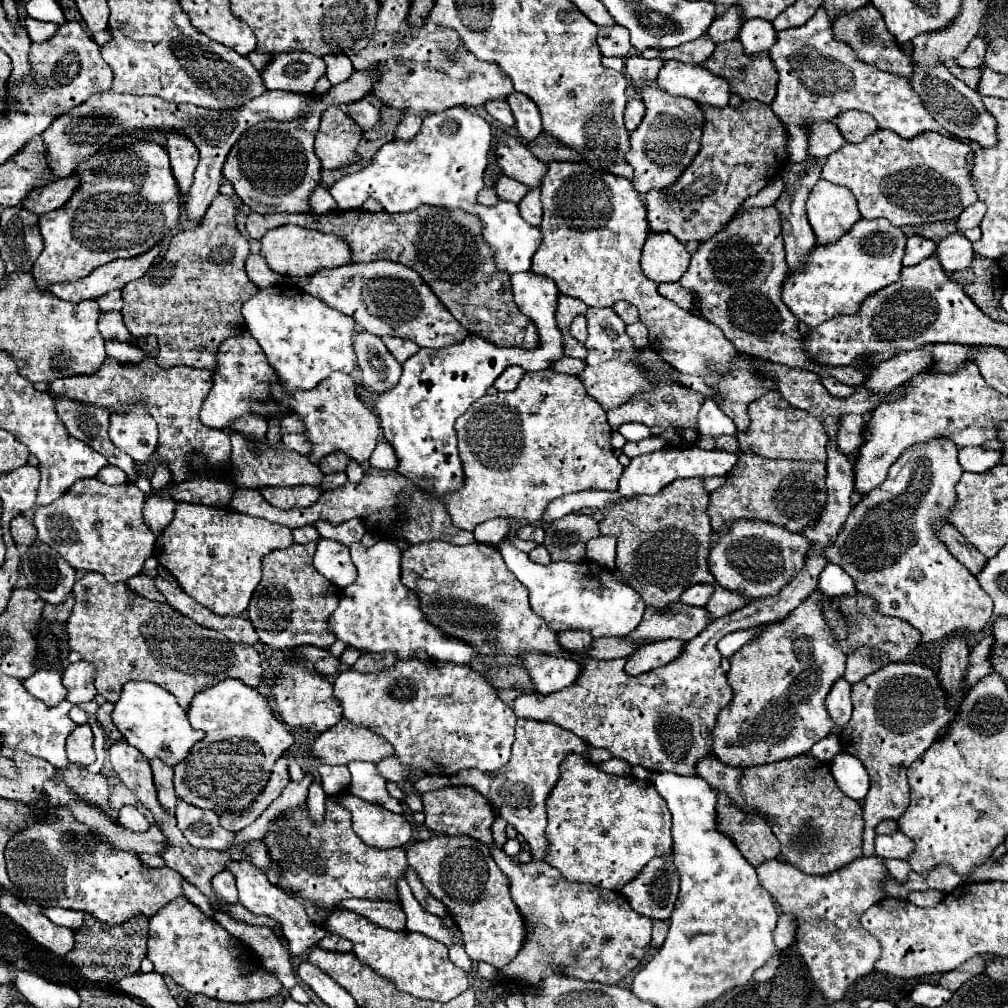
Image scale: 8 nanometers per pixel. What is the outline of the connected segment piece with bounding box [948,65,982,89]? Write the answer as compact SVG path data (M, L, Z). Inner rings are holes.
M950 65L948 67L960 81L964 81L970 89L976 89L978 83L980 83L980 77L982 77L982 71L980 69L964 69L964 67L958 67L958 65Z

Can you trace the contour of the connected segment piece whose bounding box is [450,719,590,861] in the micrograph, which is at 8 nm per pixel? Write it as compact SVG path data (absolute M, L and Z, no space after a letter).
M518 719L516 723L516 741L512 747L510 761L492 775L480 771L460 771L452 775L452 785L470 785L480 791L490 803L498 807L498 813L522 833L530 845L532 859L544 861L548 855L546 839L546 799L554 789L560 777L560 765L568 753L578 753L590 761L586 743L576 737L572 731L566 731L554 723L542 723L534 719Z

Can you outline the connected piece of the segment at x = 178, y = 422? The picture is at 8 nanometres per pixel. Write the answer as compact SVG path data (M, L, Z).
M106 357L106 363L94 375L74 375L56 379L50 383L54 395L68 395L72 399L106 407L110 411L126 411L130 405L144 399L152 417L160 429L158 455L162 463L170 463L170 471L174 475L172 483L182 483L192 477L188 467L188 457L192 453L204 455L208 459L208 467L214 471L212 477L228 477L230 473L230 435L220 429L210 429L200 423L200 407L212 387L212 371L194 369L194 367L170 367L162 369L156 365L154 357L144 357L140 363L120 363L112 357Z

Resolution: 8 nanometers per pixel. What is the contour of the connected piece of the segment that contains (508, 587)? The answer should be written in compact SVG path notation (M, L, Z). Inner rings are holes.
M430 541L422 545L410 545L402 551L400 579L410 591L420 599L420 609L424 611L428 623L438 625L438 629L448 637L458 637L460 641L470 641L480 653L510 653L518 651L558 655L564 659L618 659L630 657L638 647L646 643L626 643L624 637L594 639L590 651L582 655L568 653L560 647L558 635L550 631L550 625L538 617L530 603L526 587L514 577L506 567L500 549L484 543L470 545L450 545L444 541Z

